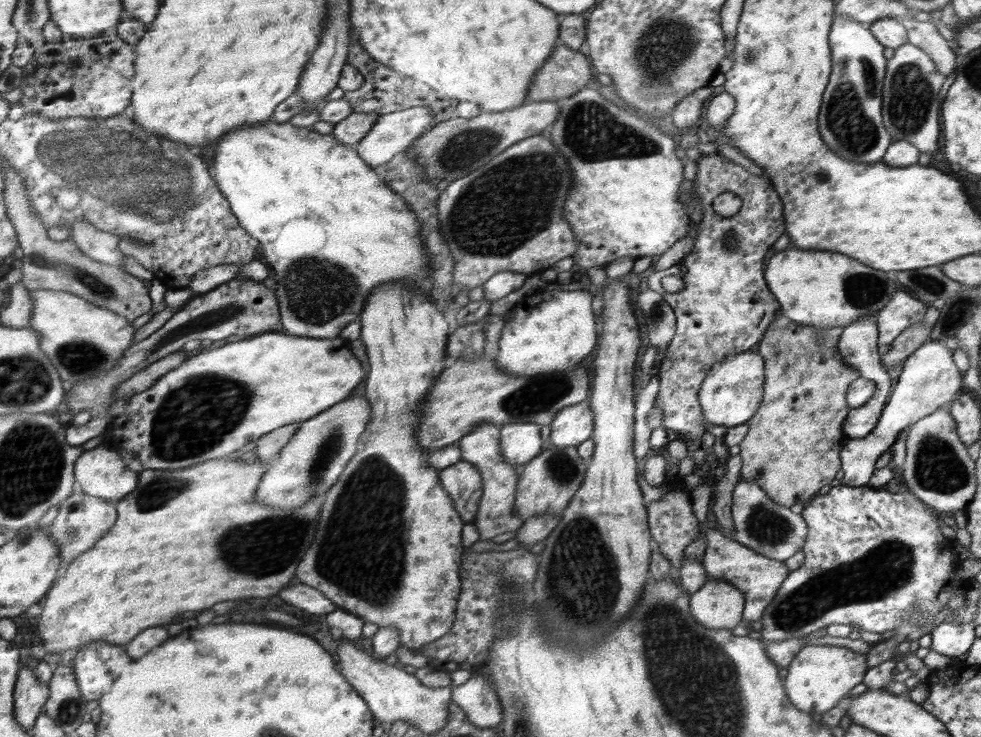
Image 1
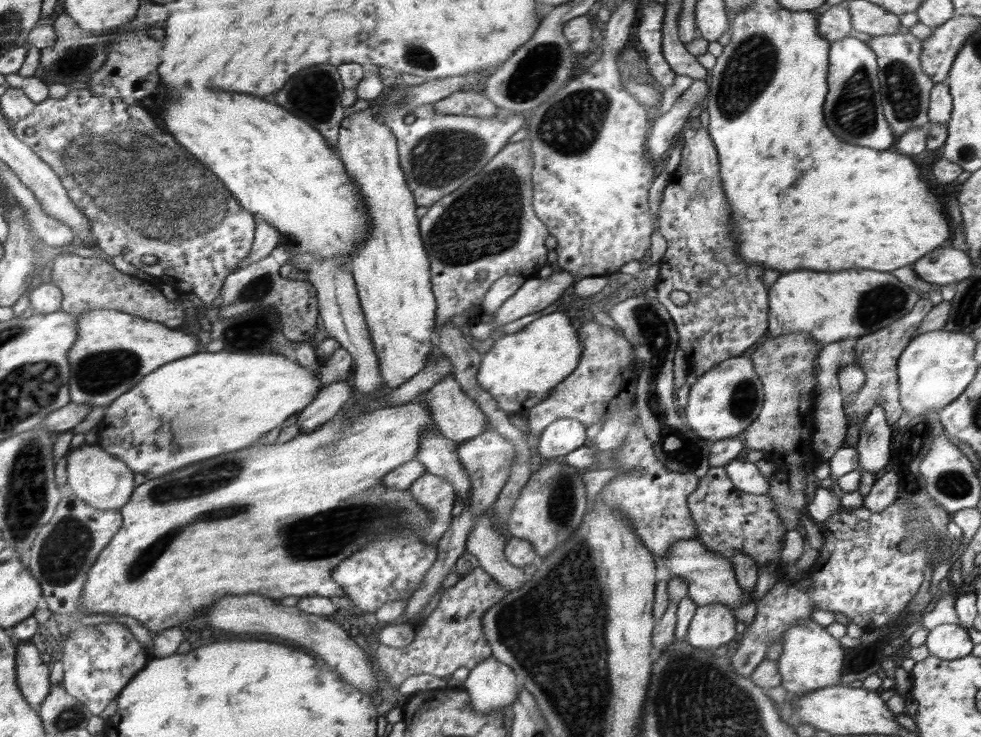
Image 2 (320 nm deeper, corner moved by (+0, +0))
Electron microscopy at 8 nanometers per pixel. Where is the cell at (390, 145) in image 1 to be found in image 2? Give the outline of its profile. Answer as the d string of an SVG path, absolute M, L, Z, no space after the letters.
M477 89L455 92L434 104L435 111L440 114L460 114L480 118L492 118L500 110L484 93L477 93Z

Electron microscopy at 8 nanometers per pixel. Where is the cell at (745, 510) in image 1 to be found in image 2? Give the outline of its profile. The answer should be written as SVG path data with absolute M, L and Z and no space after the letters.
M746 459L732 460L725 464L729 480L735 488L746 494L760 495L768 493L770 484L764 476L760 475L755 463Z

